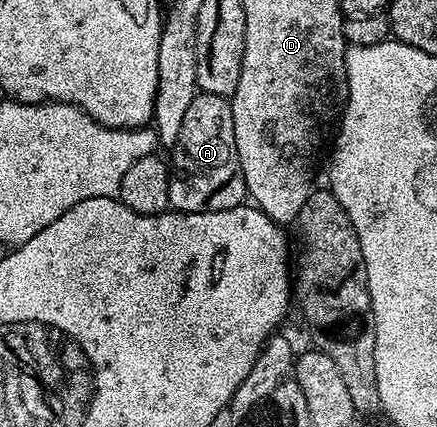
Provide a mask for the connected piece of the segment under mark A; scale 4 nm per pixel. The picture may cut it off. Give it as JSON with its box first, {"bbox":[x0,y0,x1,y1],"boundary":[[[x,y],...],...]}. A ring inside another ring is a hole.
{"bbox":[170,92,247,213],"boundary":[[[199,92],[188,106],[178,141],[172,146],[174,165],[170,169],[170,209],[180,213],[228,211],[247,200],[244,175],[240,171],[240,155],[236,155],[236,131],[232,127],[232,107],[220,95]]]}

